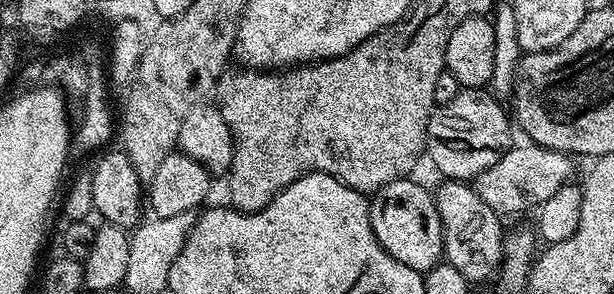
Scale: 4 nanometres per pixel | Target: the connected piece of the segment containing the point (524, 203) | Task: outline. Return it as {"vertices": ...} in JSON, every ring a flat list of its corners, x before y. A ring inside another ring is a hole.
{"vertices":[[523,142,523,145,512,146,489,170,476,176,473,187,481,202,489,210,498,212,500,217,508,218,514,212,523,212,526,208,538,209,549,202,557,190,572,183,576,161,566,152,555,152,552,148,542,148,540,144]]}

